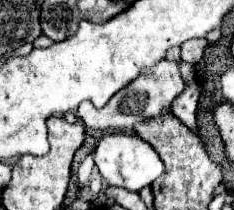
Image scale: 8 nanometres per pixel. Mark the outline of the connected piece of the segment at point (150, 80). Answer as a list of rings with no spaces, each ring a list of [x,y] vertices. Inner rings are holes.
[[[159,60],[149,72],[137,76],[131,84],[121,88],[101,110],[97,110],[91,102],[83,102],[77,110],[77,116],[85,126],[105,130],[105,132],[133,132],[133,124],[139,120],[155,118],[163,114],[163,108],[171,108],[171,100],[183,90],[183,78],[179,74],[179,62]]]

